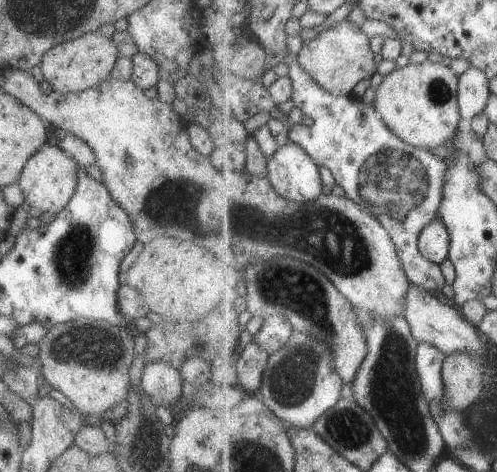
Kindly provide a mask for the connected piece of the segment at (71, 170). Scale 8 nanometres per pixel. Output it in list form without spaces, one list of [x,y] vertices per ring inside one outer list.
[[[41,145],[23,165],[21,174],[16,182],[23,193],[24,201],[29,208],[33,207],[39,212],[57,214],[71,198],[75,190],[77,178],[77,165],[75,161],[54,145]]]

